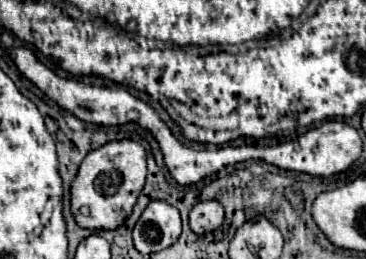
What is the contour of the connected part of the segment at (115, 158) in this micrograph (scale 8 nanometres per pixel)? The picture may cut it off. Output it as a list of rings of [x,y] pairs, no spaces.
[[[132,139],[110,141],[90,151],[84,157],[70,189],[76,223],[86,229],[118,229],[126,217],[130,217],[132,207],[146,185],[146,175],[146,149]]]

